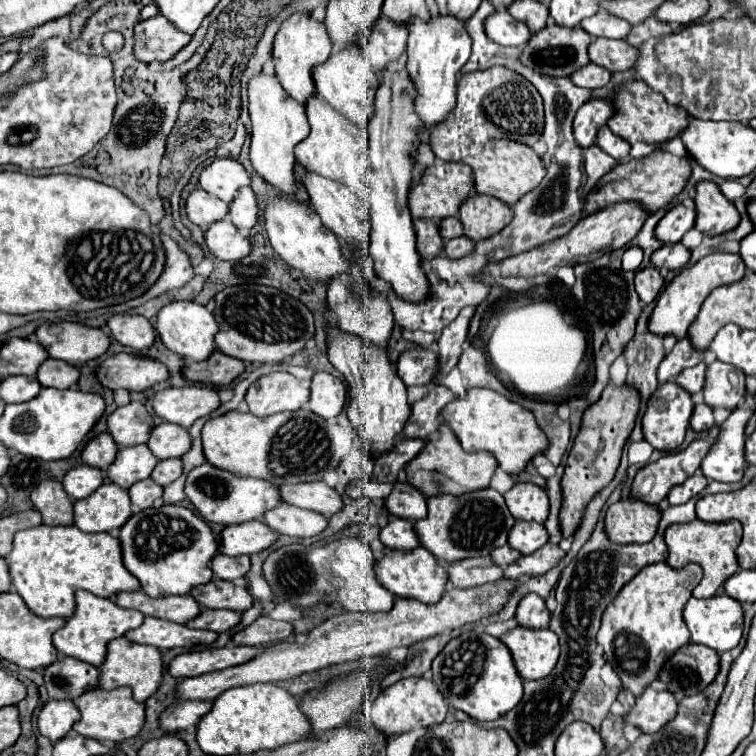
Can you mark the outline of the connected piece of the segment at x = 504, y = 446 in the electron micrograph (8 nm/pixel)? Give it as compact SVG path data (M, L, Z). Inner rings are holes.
M468 389L466 399L456 399L442 411L444 421L454 429L464 451L490 451L506 473L520 475L526 465L548 449L548 439L538 427L532 411L490 389Z

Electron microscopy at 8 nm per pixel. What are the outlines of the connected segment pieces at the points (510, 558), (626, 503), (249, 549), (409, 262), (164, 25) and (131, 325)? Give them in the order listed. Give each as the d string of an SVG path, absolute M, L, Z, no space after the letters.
M504 545L504 547L498 547L492 551L492 561L498 563L502 569L512 565L514 561L518 561L522 557L522 553L518 553L516 549L512 549L510 545Z
M620 499L606 511L606 533L616 543L648 543L654 539L662 519L658 505L640 499Z
M248 521L242 525L230 525L222 531L220 551L224 555L254 555L264 549L270 549L276 543L278 535L266 527L262 521Z
M390 63L382 75L382 85L376 97L376 115L368 125L370 139L370 169L368 181L368 203L372 209L372 243L370 255L374 259L374 273L392 285L398 297L410 303L422 303L430 299L430 283L422 271L422 261L416 251L416 233L412 227L412 215L408 209L408 187L412 179L410 149L414 149L414 133L418 129L418 117L412 111L414 89L406 73L406 63Z
M156 15L152 19L140 21L134 27L134 39L134 53L140 61L164 63L184 49L192 41L192 35L182 33L178 27L166 21L164 15Z
M112 315L108 321L108 327L118 343L132 347L136 351L150 349L156 339L156 333L150 321L140 315Z

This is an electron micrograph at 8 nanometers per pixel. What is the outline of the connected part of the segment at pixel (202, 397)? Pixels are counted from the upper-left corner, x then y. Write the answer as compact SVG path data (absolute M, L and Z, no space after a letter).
M186 385L186 387L166 387L154 397L154 411L158 417L182 427L192 427L192 423L204 415L210 415L220 407L220 397L216 389L206 385Z

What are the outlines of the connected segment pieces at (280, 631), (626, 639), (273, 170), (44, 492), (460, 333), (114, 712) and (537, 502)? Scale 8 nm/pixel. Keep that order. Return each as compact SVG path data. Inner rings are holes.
M262 615L248 629L236 633L232 637L232 641L236 645L262 645L262 647L268 647L268 645L286 641L292 635L292 631L294 631L294 627L290 623L274 621L266 615Z
M664 561L654 563L644 567L604 611L596 641L604 647L604 657L618 673L622 687L634 697L640 697L644 689L658 679L658 669L662 669L666 657L672 657L682 645L690 643L682 609L700 579L700 565L690 563L684 569L672 569Z
M264 71L256 75L248 85L248 101L250 101L250 119L252 119L252 145L250 145L250 163L254 171L274 187L278 195L294 195L298 191L298 183L294 177L294 147L308 137L308 119L306 107L298 105L298 101L290 99L290 95L282 89L280 81Z
M44 481L32 491L32 503L42 513L46 525L72 525L74 511L72 501L68 499L60 481Z
M466 307L466 309L462 309L462 313L458 315L458 319L454 319L454 321L442 331L442 335L440 335L440 339L438 339L438 349L440 349L440 351L438 351L438 355L440 355L440 373L438 373L438 379L436 379L434 385L438 385L438 381L440 381L442 377L446 377L446 373L448 373L450 369L456 367L458 357L462 355L462 345L464 345L464 341L466 341L468 327L470 327L470 319L472 319L474 311L476 311L476 307Z
M100 687L84 693L82 697L74 699L74 705L80 711L80 721L74 725L74 731L82 737L96 739L96 741L124 741L130 737L136 737L144 727L144 703L134 701L130 687L120 687L114 691L104 691Z
M516 483L506 495L506 505L514 519L544 523L548 517L548 495L532 483Z

